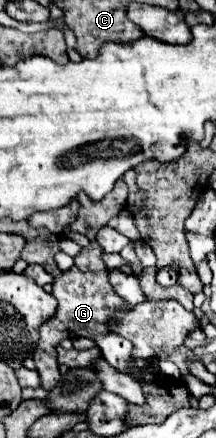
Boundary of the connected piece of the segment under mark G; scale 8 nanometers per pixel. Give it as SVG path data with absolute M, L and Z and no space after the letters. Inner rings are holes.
M96 240L90 242L90 246L82 248L80 254L74 256L74 266L68 272L62 272L54 286L52 286L52 294L58 300L58 308L56 314L40 328L40 340L34 348L34 364L36 370L40 374L40 386L50 392L56 382L60 380L60 372L56 366L56 352L54 352L54 344L58 344L64 338L76 338L76 336L86 336L92 338L94 334L108 334L108 320L110 316L114 316L118 310L118 306L126 304L120 296L114 294L110 282L108 282L108 272L106 266L102 262L102 250L96 244Z

